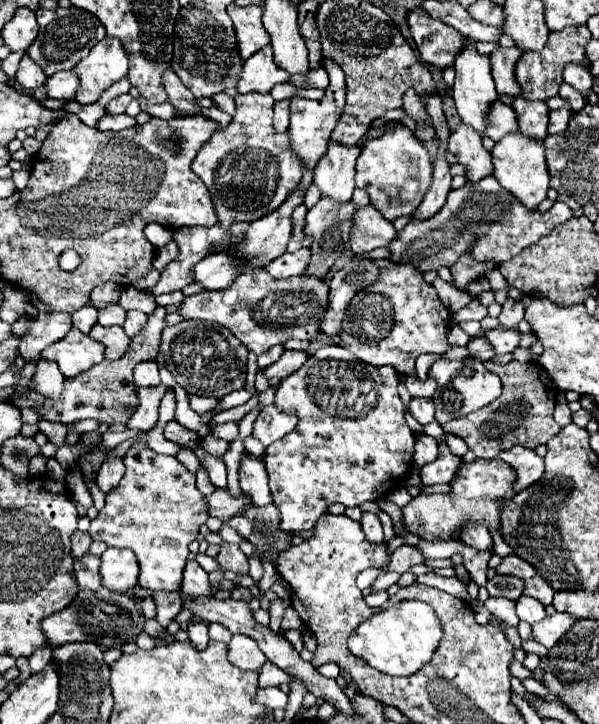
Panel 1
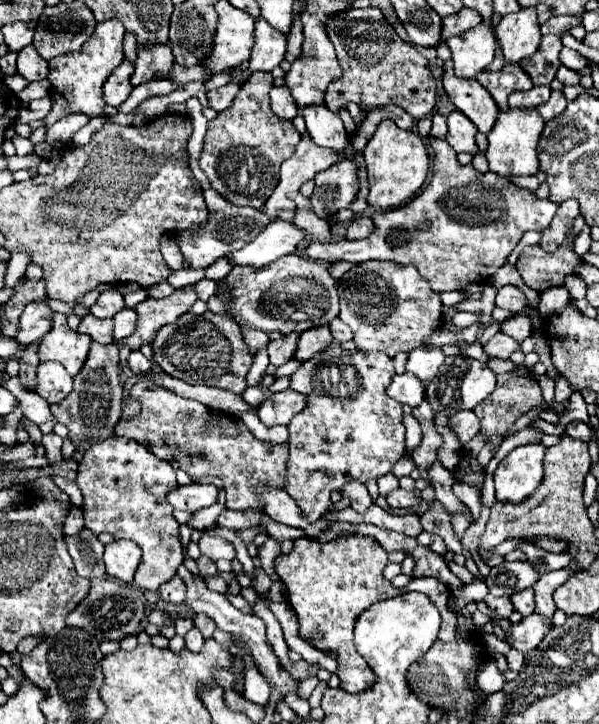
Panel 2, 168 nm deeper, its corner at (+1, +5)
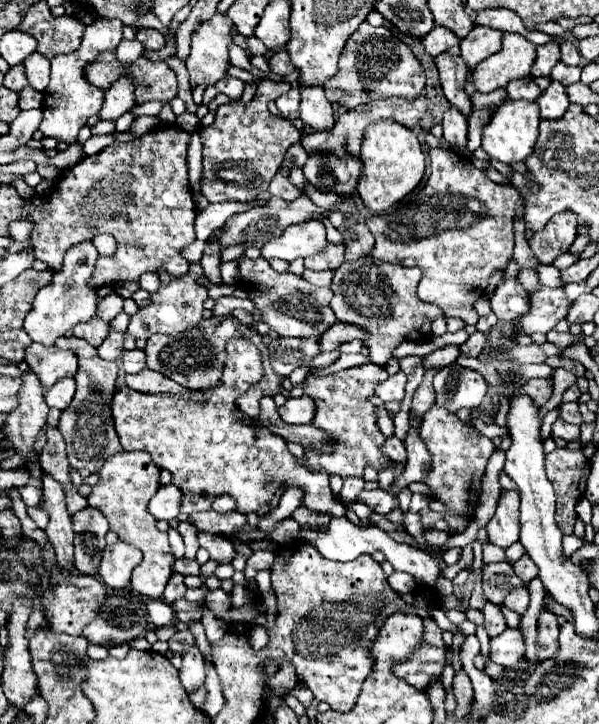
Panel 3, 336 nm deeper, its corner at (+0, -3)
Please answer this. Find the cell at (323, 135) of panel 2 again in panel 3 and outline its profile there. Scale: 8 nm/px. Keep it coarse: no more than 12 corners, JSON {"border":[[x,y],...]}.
{"border":[[300,86],[300,118],[330,130],[332,106],[324,86]]}

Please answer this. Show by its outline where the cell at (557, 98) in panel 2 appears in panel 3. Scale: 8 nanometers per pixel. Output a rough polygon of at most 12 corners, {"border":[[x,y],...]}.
{"border":[[554,80],[536,102],[542,118],[564,116],[566,88]]}

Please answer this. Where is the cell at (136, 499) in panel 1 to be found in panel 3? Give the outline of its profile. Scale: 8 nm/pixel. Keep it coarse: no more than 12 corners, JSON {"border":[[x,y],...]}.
{"border":[[118,452],[88,504],[142,550],[132,590],[162,598],[174,562],[146,502],[158,490],[150,454]]}

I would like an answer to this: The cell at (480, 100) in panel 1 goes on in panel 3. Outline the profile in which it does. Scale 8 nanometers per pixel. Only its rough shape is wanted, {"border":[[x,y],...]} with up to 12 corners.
{"border":[[474,26],[460,42],[472,68],[502,48],[502,30]]}

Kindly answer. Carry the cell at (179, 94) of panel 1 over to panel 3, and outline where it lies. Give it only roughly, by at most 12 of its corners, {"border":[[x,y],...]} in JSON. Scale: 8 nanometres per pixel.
{"border":[[154,28],[136,32],[136,40],[146,50],[160,50],[164,36]]}

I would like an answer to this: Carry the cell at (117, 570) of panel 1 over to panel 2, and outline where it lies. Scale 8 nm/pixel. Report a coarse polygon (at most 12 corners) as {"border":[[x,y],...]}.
{"border":[[129,540],[105,546],[109,576],[131,582],[141,548]]}

